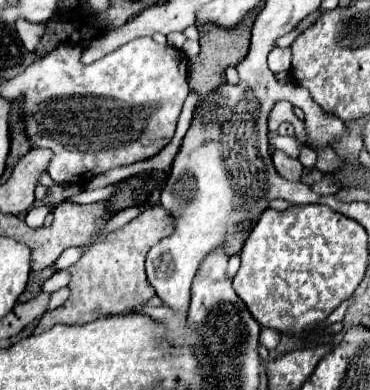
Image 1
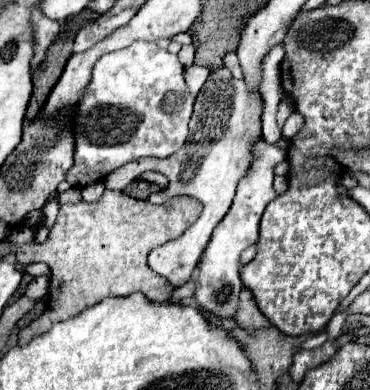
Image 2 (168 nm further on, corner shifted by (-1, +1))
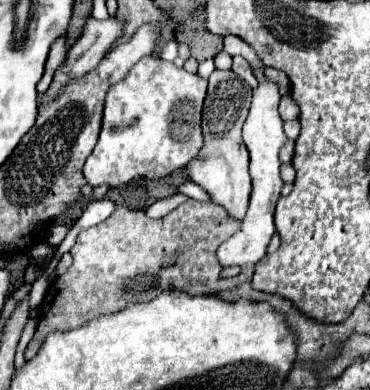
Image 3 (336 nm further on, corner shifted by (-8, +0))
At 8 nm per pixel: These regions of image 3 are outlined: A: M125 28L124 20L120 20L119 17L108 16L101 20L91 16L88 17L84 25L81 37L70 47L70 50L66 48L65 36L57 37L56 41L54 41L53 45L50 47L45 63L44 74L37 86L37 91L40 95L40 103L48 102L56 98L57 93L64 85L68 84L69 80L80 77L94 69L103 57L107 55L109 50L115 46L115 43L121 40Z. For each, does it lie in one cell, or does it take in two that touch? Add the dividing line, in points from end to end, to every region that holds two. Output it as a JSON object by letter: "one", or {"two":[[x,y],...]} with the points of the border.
{"A":{"two":[[67,50],[65,60],[54,71],[51,83],[40,95]]}}

